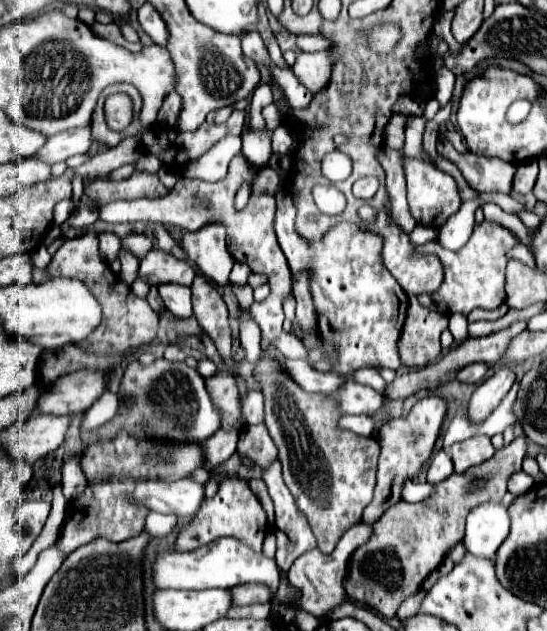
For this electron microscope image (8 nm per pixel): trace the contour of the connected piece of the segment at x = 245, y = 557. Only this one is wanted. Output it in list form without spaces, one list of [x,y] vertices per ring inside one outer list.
[[[220,538],[192,552],[160,552],[152,562],[152,582],[156,588],[204,590],[204,588],[234,588],[248,582],[266,584],[272,594],[278,590],[280,574],[272,558],[256,554],[234,538]]]

